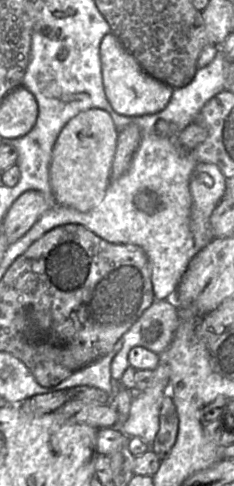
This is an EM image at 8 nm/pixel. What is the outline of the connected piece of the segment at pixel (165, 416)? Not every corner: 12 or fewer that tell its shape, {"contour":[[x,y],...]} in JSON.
{"contour":[[171,395],[163,399],[159,430],[150,450],[163,460],[178,435]]}

